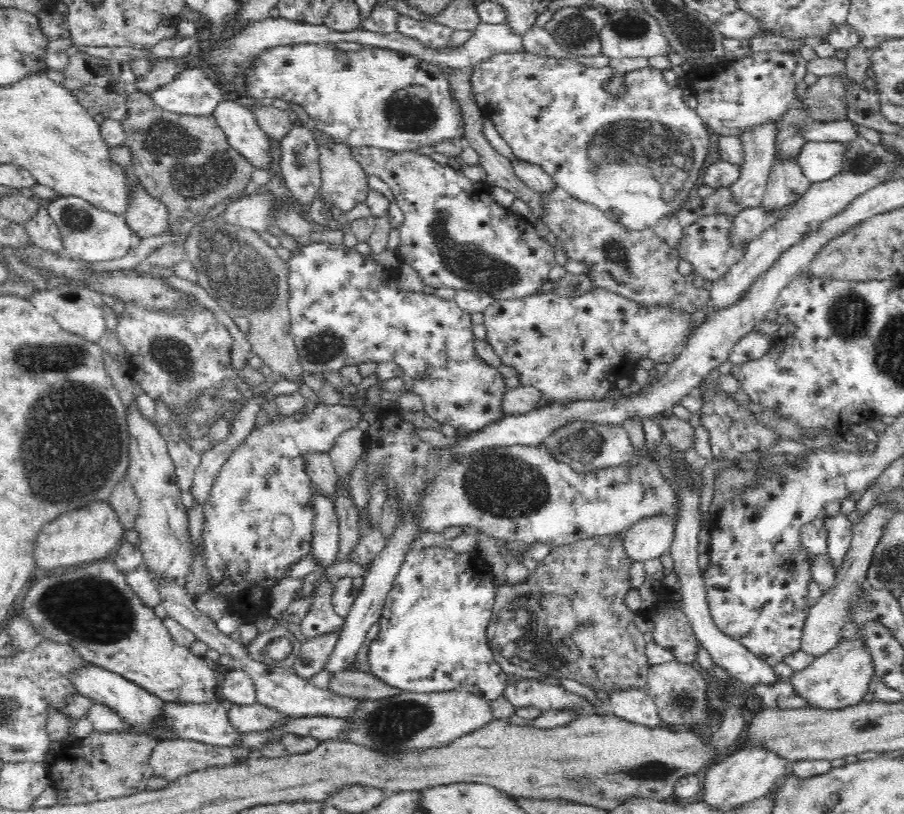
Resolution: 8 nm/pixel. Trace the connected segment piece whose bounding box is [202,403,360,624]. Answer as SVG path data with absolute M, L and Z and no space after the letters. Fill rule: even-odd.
M324 403L315 405L300 420L296 420L293 415L274 414L268 422L250 430L240 446L230 454L204 506L202 528L202 566L206 570L209 590L218 600L224 602L227 613L239 614L246 624L256 624L258 620L268 616L272 588L290 578L294 564L298 564L312 552L317 496L310 474L307 474L307 464L314 454L329 454L337 438L346 429L356 427L359 417L356 408ZM278 516L290 518L288 536L280 536L274 532L272 524Z

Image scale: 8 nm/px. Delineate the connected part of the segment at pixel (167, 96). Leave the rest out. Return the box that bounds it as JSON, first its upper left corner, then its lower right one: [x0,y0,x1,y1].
[149,67,222,116]

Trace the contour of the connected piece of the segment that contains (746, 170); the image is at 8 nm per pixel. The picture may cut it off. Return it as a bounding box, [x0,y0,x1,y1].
[727,123,777,210]

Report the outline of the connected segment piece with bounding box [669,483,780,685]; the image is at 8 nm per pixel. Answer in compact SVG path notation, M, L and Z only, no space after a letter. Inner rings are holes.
M685 483L680 489L676 489L683 503L683 512L680 514L680 520L675 525L675 534L673 544L669 551L674 559L674 570L679 577L682 590L682 596L685 603L686 615L692 625L696 637L702 641L703 647L709 652L716 666L720 666L729 673L731 678L737 678L746 684L752 684L758 681L780 681L775 678L772 666L756 656L748 647L740 641L724 634L718 625L714 622L710 613L708 603L706 603L706 587L703 579L703 569L699 565L698 535L700 530L699 503L700 495L690 491L688 483Z

